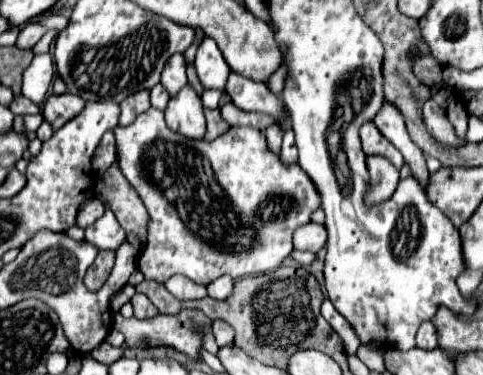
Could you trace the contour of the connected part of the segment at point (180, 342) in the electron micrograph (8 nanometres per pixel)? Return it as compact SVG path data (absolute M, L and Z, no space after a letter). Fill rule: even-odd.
M181 310L177 316L157 314L157 316L147 318L147 320L139 320L135 316L125 320L119 314L115 314L115 320L113 320L113 328L117 328L119 332L125 334L125 342L131 348L139 348L139 346L173 346L173 348L181 350L183 354L187 354L191 358L199 358L201 334L197 332L197 326L201 326L201 324L211 324L211 320L199 310Z

